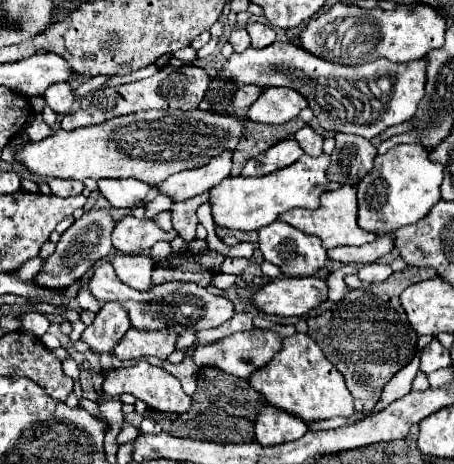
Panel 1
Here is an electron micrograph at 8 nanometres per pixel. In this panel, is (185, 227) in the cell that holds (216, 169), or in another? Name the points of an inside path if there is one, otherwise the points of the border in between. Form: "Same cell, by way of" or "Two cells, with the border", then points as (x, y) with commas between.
Two cells, with the border (176, 203), (188, 201), (189, 198), (197, 197), (198, 195), (204, 194), (205, 192), (209, 191)

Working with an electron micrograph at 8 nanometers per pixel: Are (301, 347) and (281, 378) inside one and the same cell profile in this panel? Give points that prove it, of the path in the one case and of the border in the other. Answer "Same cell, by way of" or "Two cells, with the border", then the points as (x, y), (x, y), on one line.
Same cell, by way of (295, 359), (298, 381)

